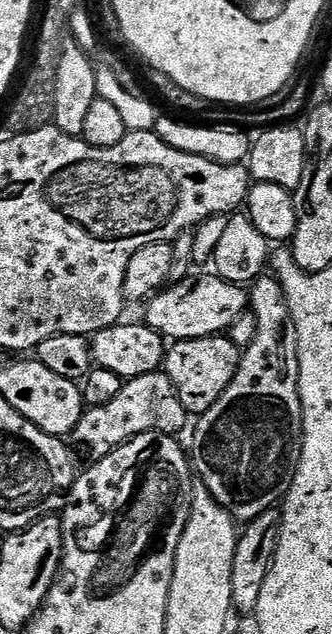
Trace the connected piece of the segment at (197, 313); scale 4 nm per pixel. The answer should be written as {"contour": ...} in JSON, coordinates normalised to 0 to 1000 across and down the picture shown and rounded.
{"contour":[[[651,432],[575,434],[539,448],[512,448],[497,457],[452,468],[437,481],[437,509],[485,524],[515,538],[575,536],[678,525],[747,486],[747,461],[738,453],[690,448]]]}

